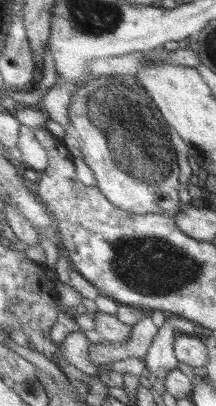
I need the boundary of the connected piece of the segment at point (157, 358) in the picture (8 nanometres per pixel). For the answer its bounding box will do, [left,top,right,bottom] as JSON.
[143,318,199,382]

